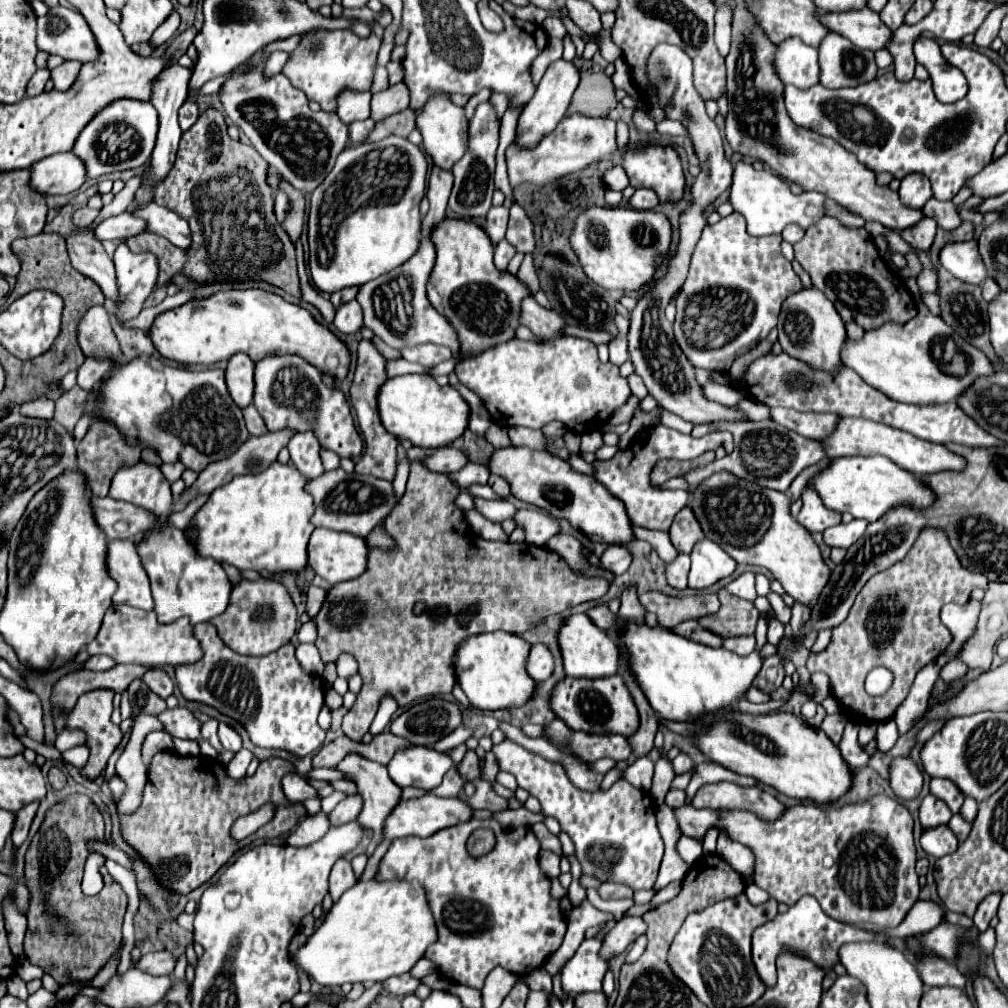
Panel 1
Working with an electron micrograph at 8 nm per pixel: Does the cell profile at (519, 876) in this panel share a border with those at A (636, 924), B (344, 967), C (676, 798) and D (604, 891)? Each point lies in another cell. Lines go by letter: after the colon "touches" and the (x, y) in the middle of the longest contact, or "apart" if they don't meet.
A: apart
B: touches (425, 898)
C: apart
D: apart

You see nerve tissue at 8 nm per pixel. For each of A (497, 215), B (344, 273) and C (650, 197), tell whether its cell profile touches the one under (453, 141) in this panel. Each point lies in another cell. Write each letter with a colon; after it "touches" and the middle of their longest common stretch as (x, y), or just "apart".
A: apart
B: touches (426, 155)
C: apart

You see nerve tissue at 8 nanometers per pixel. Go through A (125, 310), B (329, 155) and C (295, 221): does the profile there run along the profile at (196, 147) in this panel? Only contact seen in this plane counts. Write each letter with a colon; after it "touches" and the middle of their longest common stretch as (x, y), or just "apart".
A: touches (146, 251)
B: touches (261, 156)
C: touches (288, 234)

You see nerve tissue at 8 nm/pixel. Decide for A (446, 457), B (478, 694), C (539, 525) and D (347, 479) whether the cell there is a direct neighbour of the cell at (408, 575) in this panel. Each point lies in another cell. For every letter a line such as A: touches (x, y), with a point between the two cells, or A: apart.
A: touches (431, 469)
B: touches (479, 634)
C: touches (534, 546)
D: touches (392, 509)

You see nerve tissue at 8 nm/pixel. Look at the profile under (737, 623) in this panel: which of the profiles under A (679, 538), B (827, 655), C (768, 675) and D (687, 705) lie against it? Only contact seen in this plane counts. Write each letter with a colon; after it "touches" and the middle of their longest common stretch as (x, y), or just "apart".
A: apart
B: apart
C: apart
D: touches (756, 623)

